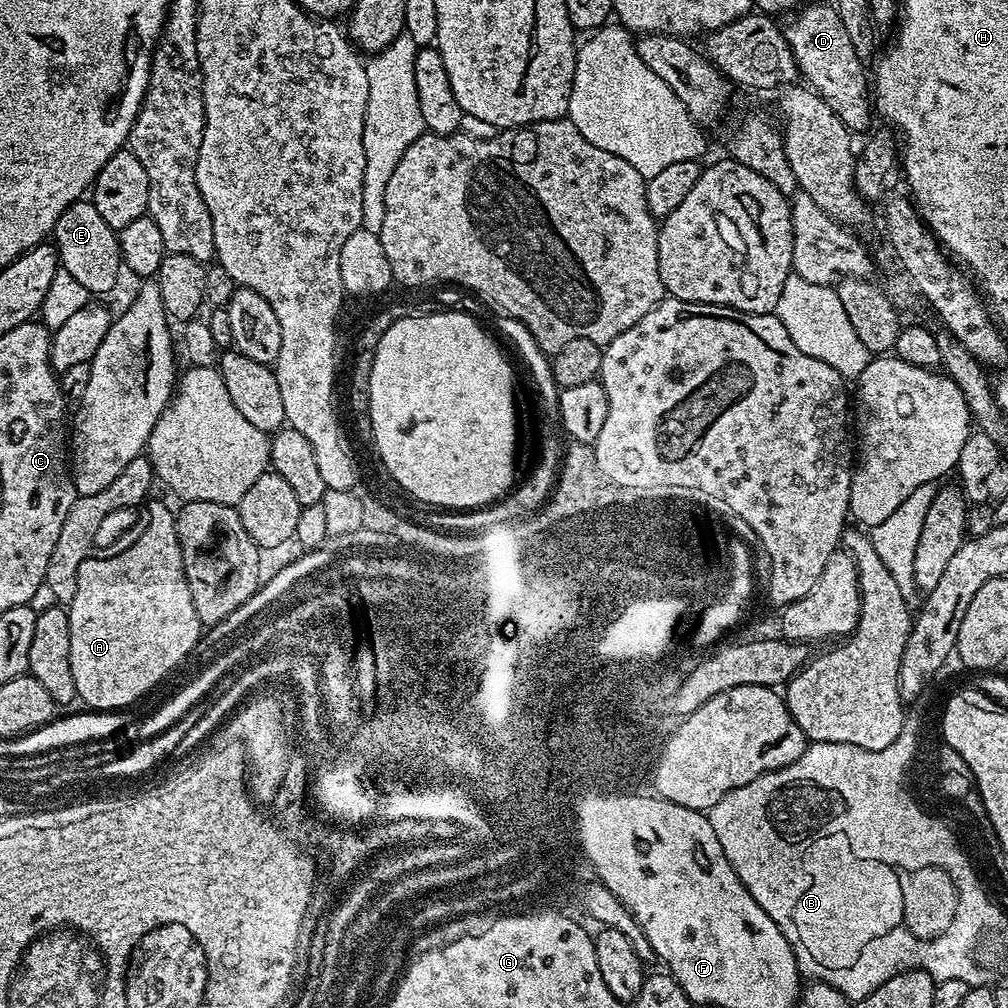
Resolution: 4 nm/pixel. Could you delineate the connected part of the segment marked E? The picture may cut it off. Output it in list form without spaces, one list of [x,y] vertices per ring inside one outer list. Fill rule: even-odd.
[[[81,198],[62,210],[54,233],[56,252],[60,256],[60,267],[70,272],[75,281],[91,294],[108,292],[120,280],[122,261],[120,259],[120,238],[117,229],[106,226],[92,204],[91,199]]]

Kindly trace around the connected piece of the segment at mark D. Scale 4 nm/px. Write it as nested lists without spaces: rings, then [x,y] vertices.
[[[831,3],[808,4],[799,9],[798,14],[783,29],[790,50],[794,54],[796,71],[803,83],[817,92],[838,114],[838,118],[853,134],[864,132],[874,121],[874,104],[870,99],[870,76],[866,73],[866,65],[858,60],[850,42],[849,32],[842,24],[842,18]]]

